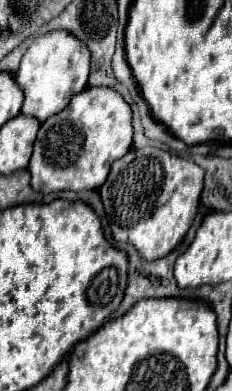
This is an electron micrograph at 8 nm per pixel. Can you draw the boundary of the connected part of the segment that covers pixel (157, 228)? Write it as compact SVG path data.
M133 147L123 159L113 163L107 181L99 189L113 237L135 245L147 261L167 255L185 237L195 219L203 173L193 161L181 159L165 149Z

